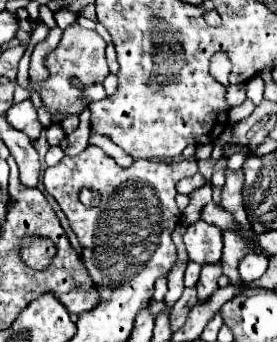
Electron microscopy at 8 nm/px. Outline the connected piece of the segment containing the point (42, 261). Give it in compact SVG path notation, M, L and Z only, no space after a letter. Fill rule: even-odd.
M27 238L19 254L23 254L23 262L27 262L27 266L33 270L45 270L55 256L55 244L47 242L45 238Z

